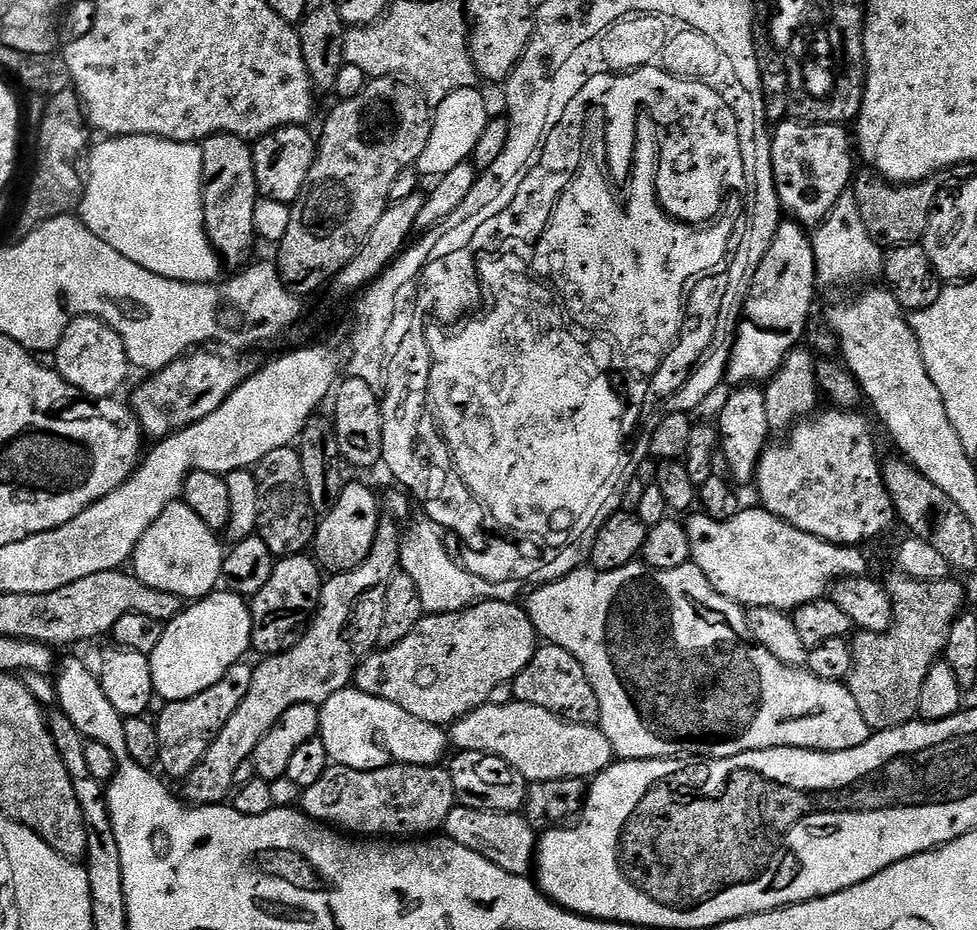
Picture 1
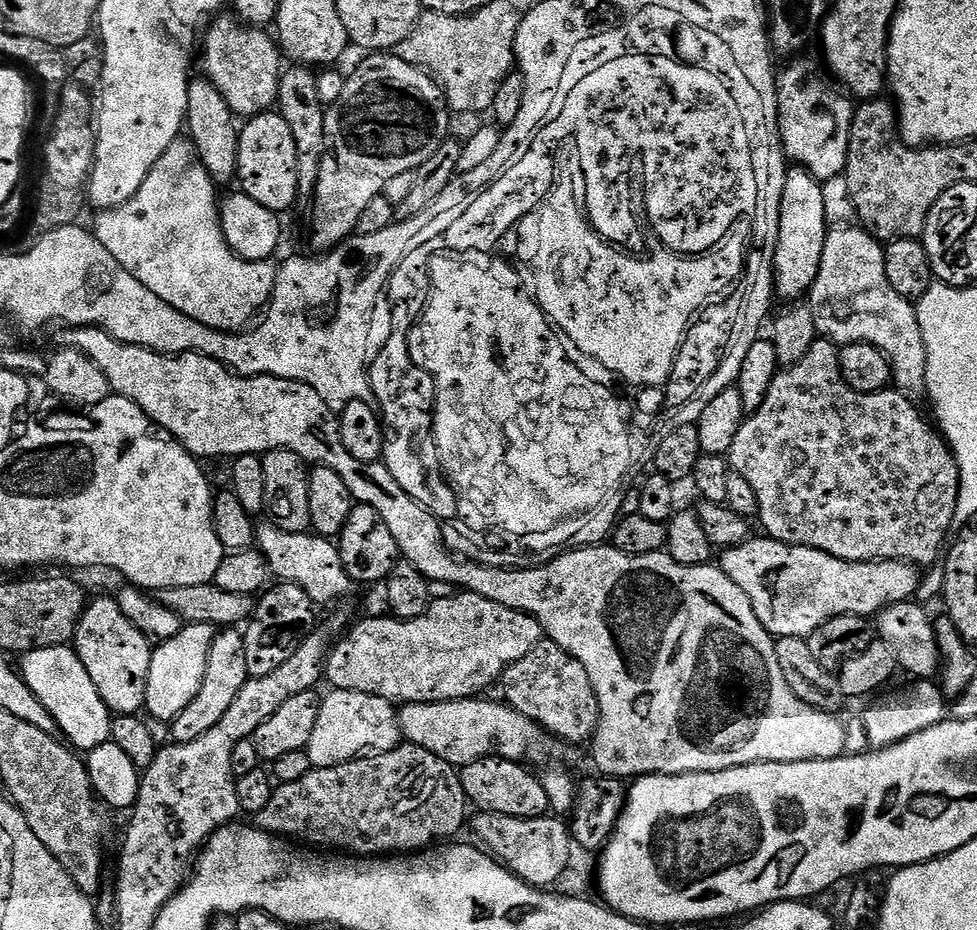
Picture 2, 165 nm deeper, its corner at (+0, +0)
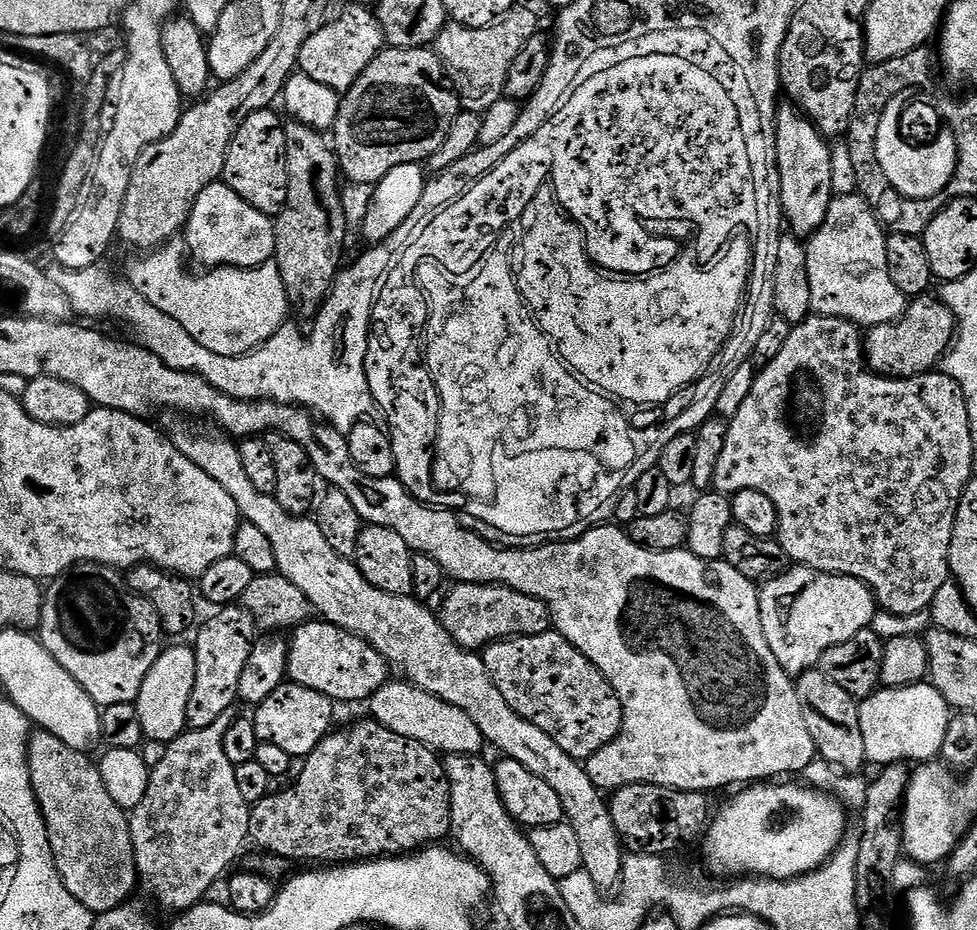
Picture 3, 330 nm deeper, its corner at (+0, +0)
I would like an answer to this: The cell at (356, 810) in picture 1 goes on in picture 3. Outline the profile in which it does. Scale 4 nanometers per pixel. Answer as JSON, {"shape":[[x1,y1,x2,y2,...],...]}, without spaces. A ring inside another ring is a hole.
{"shape":[[365,718,349,728,337,727,324,737,324,741,309,755,303,757,304,764,295,773,296,781,285,792,273,791,250,808,250,830,248,839,261,848,261,853,269,856,280,856,286,862,292,860,320,860,316,862,363,862,377,858,396,858,401,854,411,854,425,846,435,845,443,836,452,831,450,822,450,782,444,773,441,757,427,748,422,742,414,742,410,738,402,738,402,734,394,734,394,730,386,730,377,720]]}

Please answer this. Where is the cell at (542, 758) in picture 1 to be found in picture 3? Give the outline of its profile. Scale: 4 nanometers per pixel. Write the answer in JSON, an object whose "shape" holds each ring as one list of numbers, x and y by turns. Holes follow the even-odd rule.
{"shape":[[396,678,382,685,372,695,370,707,372,707,371,719,386,726,386,730,394,730,394,734,402,734,402,738,410,738,414,742,422,742,437,754,474,756,481,751,480,747,485,747,484,736,478,730,478,726,474,726,466,710,458,710,458,706,450,706,450,702,442,702,442,698,403,679]]}

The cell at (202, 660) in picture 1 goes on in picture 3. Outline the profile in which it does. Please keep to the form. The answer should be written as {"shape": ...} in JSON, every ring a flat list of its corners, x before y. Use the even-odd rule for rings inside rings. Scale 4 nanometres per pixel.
{"shape":[[165,647,154,666,150,666,150,674,146,674,146,682,142,682,140,697,135,702,137,716,147,739,169,745,186,731,186,702,190,702,190,690,194,690,195,669,191,647]]}

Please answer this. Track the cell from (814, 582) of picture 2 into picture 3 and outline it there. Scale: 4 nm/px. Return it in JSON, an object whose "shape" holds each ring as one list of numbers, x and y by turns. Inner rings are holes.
{"shape":[[789,567,788,571,780,576,765,579,759,594,762,634,766,634,766,642,770,642,770,650,774,650,778,666,782,666,782,670,786,670,793,678,801,676,809,668,817,667,822,654,830,650,830,646,838,646,838,642,847,642,849,638,854,638,854,634,869,627,875,621,878,611,872,589,867,588,858,578,835,576,813,568]]}

